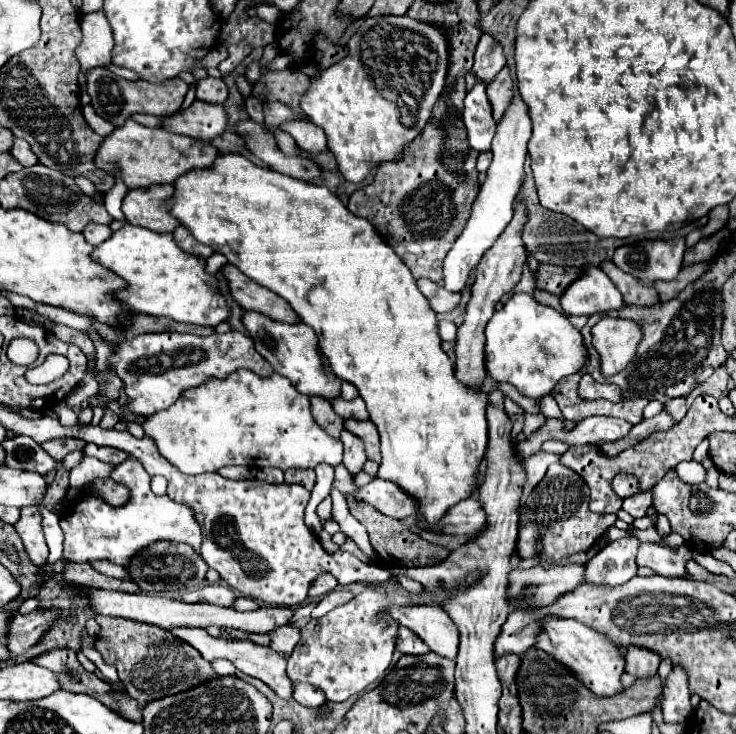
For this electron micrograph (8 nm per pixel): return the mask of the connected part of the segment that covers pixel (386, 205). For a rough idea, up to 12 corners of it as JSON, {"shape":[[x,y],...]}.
{"shape":[[426,124],[404,160],[380,164],[348,210],[366,218],[414,278],[442,260],[478,194],[440,162]]}

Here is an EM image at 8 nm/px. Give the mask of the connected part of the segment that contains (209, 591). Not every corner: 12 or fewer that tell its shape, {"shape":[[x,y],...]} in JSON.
{"shape":[[208,584],[182,596],[182,602],[232,606],[234,590]]}

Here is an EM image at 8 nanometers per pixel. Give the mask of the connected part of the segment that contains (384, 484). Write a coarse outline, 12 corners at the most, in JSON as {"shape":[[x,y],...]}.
{"shape":[[374,478],[354,500],[402,520],[416,514],[414,500],[394,482]]}

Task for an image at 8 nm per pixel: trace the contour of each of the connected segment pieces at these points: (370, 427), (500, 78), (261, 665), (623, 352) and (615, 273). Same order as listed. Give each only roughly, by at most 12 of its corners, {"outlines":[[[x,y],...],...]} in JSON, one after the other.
{"outlines":[[[344,418],[344,428],[364,440],[368,460],[380,460],[380,436],[370,420]],[[504,66],[488,84],[496,122],[512,98],[510,68]],[[170,628],[208,662],[224,658],[292,698],[286,658],[250,640]],[[602,318],[594,346],[602,374],[626,368],[642,340],[634,322]],[[614,262],[602,270],[622,292],[626,304],[656,306],[660,296],[652,286],[622,272]]]}

